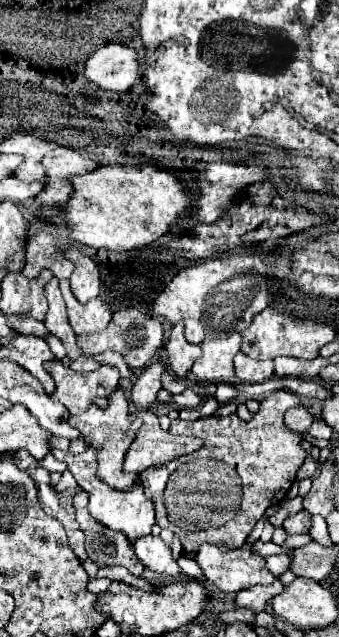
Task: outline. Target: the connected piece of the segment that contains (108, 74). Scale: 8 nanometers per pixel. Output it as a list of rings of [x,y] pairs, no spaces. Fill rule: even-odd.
[[[110,43],[100,47],[88,61],[86,61],[86,71],[84,75],[112,91],[128,91],[134,81],[138,79],[138,51],[134,47],[122,45],[122,43]]]

